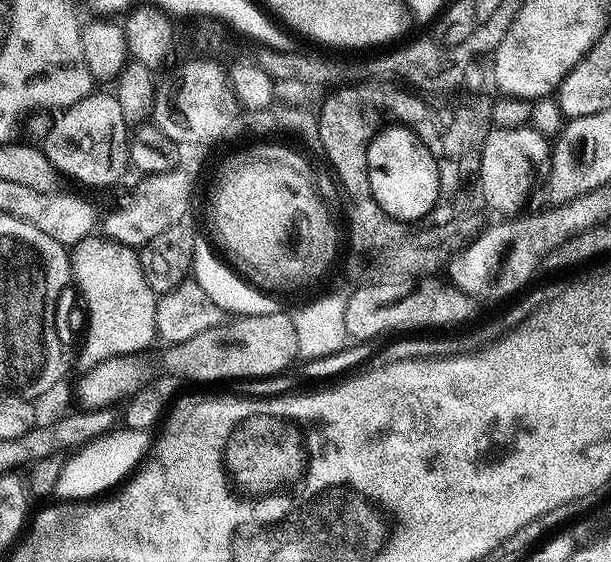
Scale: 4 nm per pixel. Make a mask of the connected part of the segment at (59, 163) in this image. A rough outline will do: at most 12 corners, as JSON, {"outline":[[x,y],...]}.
{"outline":[[116,93],[88,94],[54,118],[46,161],[81,186],[130,169]]}

